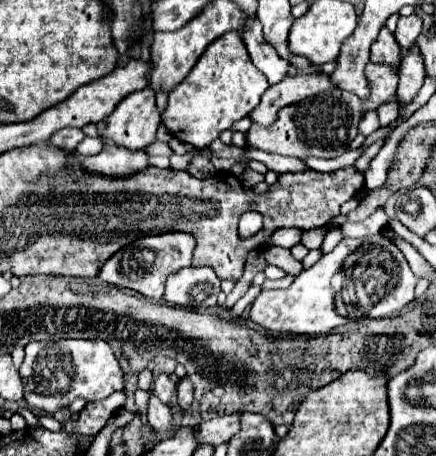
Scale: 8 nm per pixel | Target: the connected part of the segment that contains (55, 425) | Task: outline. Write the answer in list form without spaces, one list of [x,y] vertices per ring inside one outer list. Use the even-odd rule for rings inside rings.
[[[37,412],[35,416],[37,416],[37,420],[39,420],[39,424],[41,424],[43,428],[47,428],[47,430],[51,430],[51,432],[59,432],[59,430],[61,430],[61,424],[59,424],[51,414]]]

